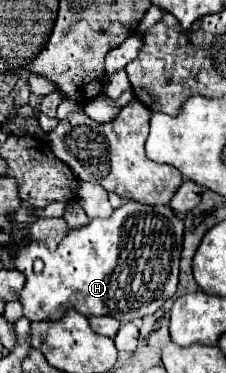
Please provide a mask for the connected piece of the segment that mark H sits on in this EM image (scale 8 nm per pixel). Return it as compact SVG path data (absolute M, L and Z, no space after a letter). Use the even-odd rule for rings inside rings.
M127 199L119 209L113 211L111 217L91 219L87 225L71 229L55 251L47 251L45 245L37 243L21 249L21 257L17 257L17 269L27 277L19 297L23 305L23 315L29 321L57 321L69 309L75 309L85 317L109 315L123 323L141 319L145 315L153 315L177 291L181 245L183 245L183 221L175 215L173 209L169 209L169 205L151 207ZM35 259L41 259L45 263L45 269L41 273L33 273Z

